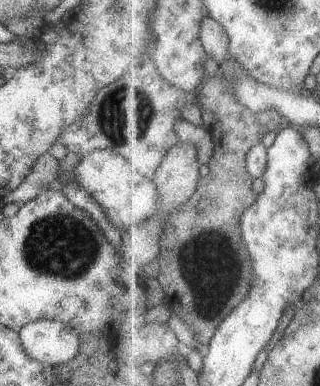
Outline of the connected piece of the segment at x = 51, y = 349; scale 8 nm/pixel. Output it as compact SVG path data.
M38 320L18 333L21 346L32 359L53 367L74 359L84 342L72 326L58 320Z

